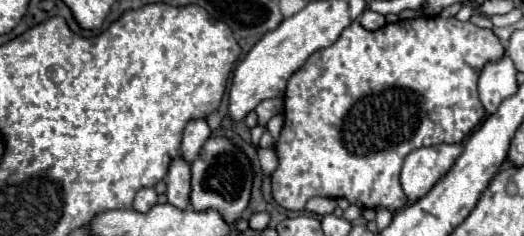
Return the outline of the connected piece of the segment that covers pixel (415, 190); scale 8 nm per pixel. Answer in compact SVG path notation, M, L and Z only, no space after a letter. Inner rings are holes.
M439 144L413 150L405 158L401 170L401 186L405 196L411 202L423 198L433 188L433 184L453 166L461 152L461 144Z

